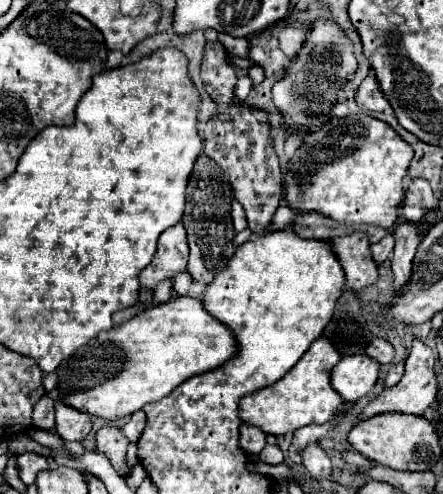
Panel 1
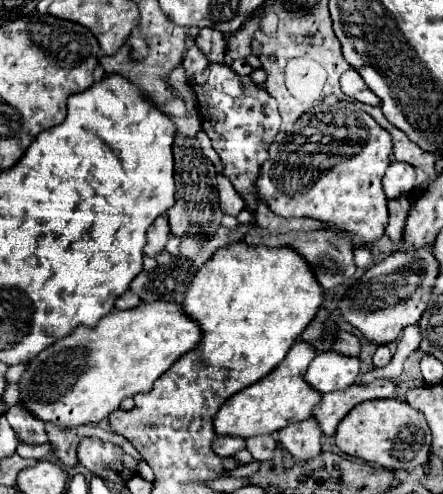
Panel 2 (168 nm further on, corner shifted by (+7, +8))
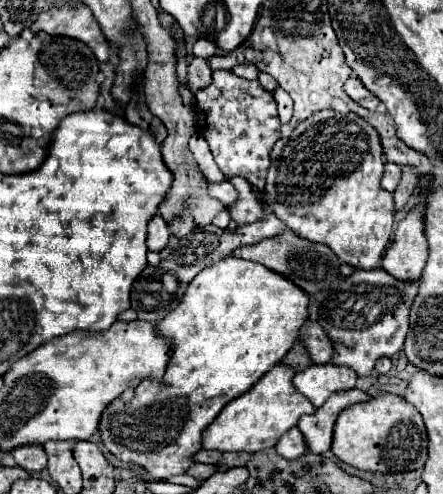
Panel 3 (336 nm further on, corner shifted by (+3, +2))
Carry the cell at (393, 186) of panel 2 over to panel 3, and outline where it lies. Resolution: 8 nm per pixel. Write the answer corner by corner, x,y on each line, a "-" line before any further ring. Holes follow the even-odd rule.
386,162
384,164
384,176
382,176
382,188
388,190
388,192
394,192
394,188
398,186
400,182
400,176
402,176
402,168
392,164
392,162

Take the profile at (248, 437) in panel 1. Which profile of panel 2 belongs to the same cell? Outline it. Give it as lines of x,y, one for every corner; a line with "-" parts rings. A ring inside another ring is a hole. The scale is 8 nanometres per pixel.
218,436
212,444
214,452
220,456
232,456
246,448
246,440
240,436

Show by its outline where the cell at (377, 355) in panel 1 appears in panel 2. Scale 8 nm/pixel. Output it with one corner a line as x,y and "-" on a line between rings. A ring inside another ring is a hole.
340,332
338,338
336,338
336,342
334,342
334,350
342,352
346,356
358,356
360,350
362,350
362,344
360,344
360,340
354,334

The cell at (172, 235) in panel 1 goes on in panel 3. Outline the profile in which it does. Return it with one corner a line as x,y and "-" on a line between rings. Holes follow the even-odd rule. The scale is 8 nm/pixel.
154,214
154,218
148,222
148,250
150,252
160,252
166,244
168,244
170,232
168,232
168,224
160,214

